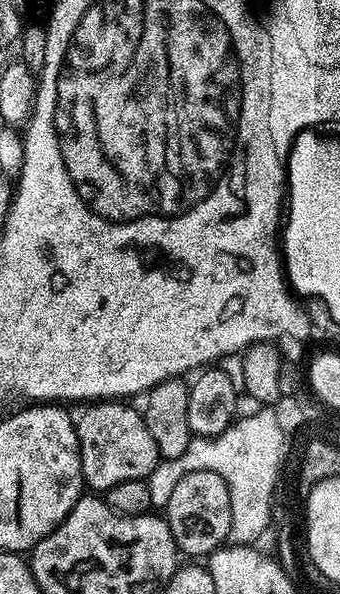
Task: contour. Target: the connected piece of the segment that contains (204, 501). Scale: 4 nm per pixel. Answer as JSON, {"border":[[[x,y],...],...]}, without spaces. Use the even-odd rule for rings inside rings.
{"border":[[[192,471],[176,483],[164,510],[164,519],[178,544],[179,554],[202,559],[227,540],[232,523],[232,506],[228,487],[216,471]]]}

